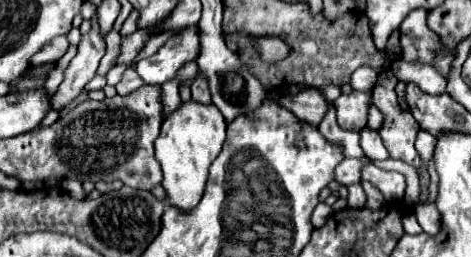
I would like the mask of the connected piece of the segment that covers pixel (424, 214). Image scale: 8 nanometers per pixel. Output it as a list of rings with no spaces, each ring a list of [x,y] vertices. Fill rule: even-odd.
[[[418,205],[414,209],[420,227],[424,229],[424,233],[438,233],[440,231],[440,211],[434,205]]]

